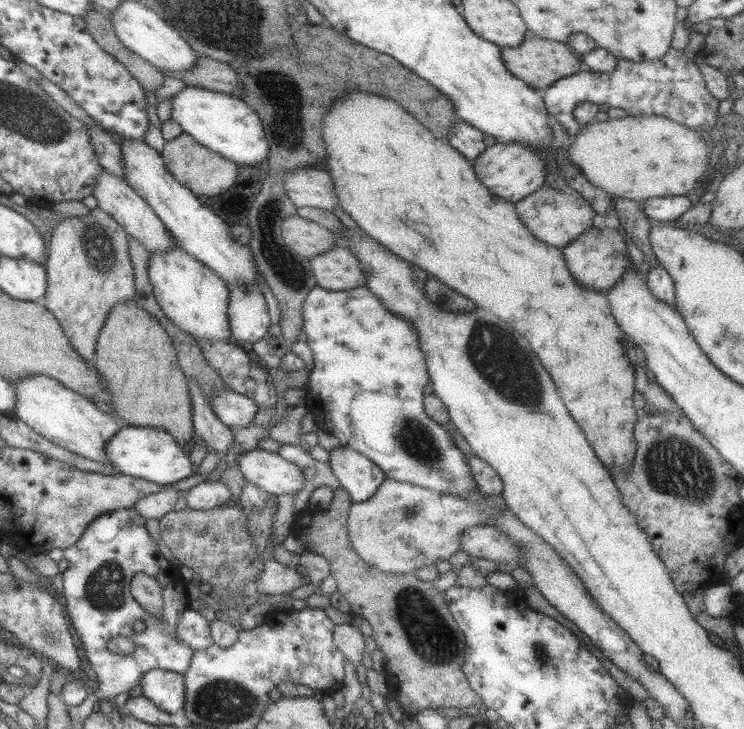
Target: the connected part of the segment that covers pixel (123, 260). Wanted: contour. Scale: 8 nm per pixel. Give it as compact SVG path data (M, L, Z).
M99 207L92 208L85 216L65 218L52 231L49 240L49 255L46 258L46 289L43 304L49 313L55 316L61 331L69 340L73 351L81 359L92 364L98 334L109 315L109 311L120 302L130 302L134 297L134 276L127 254L128 234L106 212Z

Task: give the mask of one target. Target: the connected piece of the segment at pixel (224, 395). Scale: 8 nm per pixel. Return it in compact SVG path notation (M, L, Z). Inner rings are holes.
M230 389L213 396L210 407L215 416L232 429L251 424L250 421L258 409L253 400Z

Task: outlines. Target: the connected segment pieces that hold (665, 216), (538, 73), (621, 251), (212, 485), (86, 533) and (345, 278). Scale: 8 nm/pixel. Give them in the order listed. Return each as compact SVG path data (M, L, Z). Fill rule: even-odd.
M667 195L645 199L641 202L641 207L652 223L660 224L679 218L691 207L691 202L685 195Z
M526 29L523 40L517 46L500 47L500 57L505 68L515 78L520 78L540 93L557 79L581 70L579 61L572 55L566 44L542 39L529 29Z
M590 227L575 240L565 245L563 253L567 270L576 279L576 282L585 288L597 291L607 291L615 281L623 274L624 268L629 265L627 247L623 237L613 229L603 227L602 229Z
M204 480L185 492L186 507L191 510L211 510L232 502L230 490L220 480Z
M131 508L110 510L94 518L81 533L75 544L62 549L63 566L61 567L62 590L65 598L65 612L72 630L75 630L82 651L85 652L85 660L89 668L95 672L97 679L97 689L94 693L98 698L111 700L127 692L133 686L140 684L142 674L151 669L167 670L183 674L189 666L192 651L176 635L176 626L181 613L189 607L189 599L186 593L187 582L176 573L173 563L166 560L157 551L155 542L147 533L144 520L138 515L136 510ZM133 574L147 574L157 580L162 588L161 596L163 600L162 615L165 621L155 619L140 608L139 604L133 600L129 593L129 582ZM140 620L144 624L144 630L135 632L133 624ZM114 636L128 636L134 642L132 654L113 654L106 647L106 642Z
M341 244L312 256L309 264L316 285L325 290L349 290L364 286L365 277L357 259Z

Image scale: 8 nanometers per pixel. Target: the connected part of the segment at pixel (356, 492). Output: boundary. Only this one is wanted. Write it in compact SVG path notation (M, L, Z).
M347 447L333 448L329 452L328 465L333 476L338 480L338 486L345 490L353 503L363 502L366 498L369 498L373 491L377 490L379 483L386 477L378 466L369 461L369 458L365 458L363 454L358 454L355 450Z

